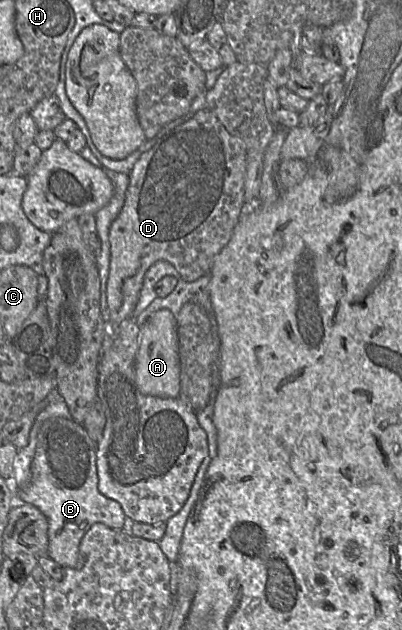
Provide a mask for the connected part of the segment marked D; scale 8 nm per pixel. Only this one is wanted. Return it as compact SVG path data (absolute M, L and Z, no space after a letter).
M206 108L206 109L198 110L195 113L188 113L188 115L186 115L185 117L181 117L181 118L176 119L175 121L167 124L154 138L153 145L147 151L142 153L142 155L136 161L131 172L128 174L129 184L128 184L128 188L125 193L123 207L122 207L120 213L118 214L118 216L116 217L116 219L112 222L110 229L109 229L110 265L109 265L109 275L108 275L108 280L107 280L107 285L106 285L106 298L107 298L107 304L108 304L108 321L106 322L106 320L104 319L103 316L102 316L102 319L108 325L109 331L113 331L113 335L115 337L116 337L116 327L118 327L119 324L122 321L124 321L125 319L129 319L132 317L133 311L134 311L136 304L138 302L138 299L139 299L139 294L140 294L140 290L142 287L145 273L152 264L154 264L155 262L157 262L159 260L165 260L165 261L169 262L177 270L177 272L180 276L180 279L185 280L187 282L192 282L194 280L198 280L199 278L210 273L210 270L213 265L213 261L214 261L215 257L228 244L228 242L232 238L234 229L239 222L241 214L243 214L243 206L245 205L245 202L244 202L244 181L245 181L245 173L246 173L246 154L247 154L247 149L246 149L244 143L240 139L230 135L229 132L225 129L225 127L217 119L217 117L212 112L210 112L209 109Z

